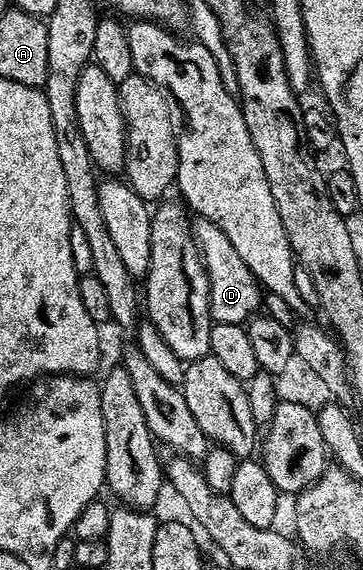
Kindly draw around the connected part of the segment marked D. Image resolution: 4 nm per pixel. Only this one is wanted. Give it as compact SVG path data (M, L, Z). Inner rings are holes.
M196 217L191 224L191 235L199 249L199 255L203 257L205 272L209 276L209 312L212 323L244 325L251 321L256 314L260 313L265 302L265 294L259 282L249 272L245 260L237 256L233 244L229 244L225 232L217 228L209 220Z

